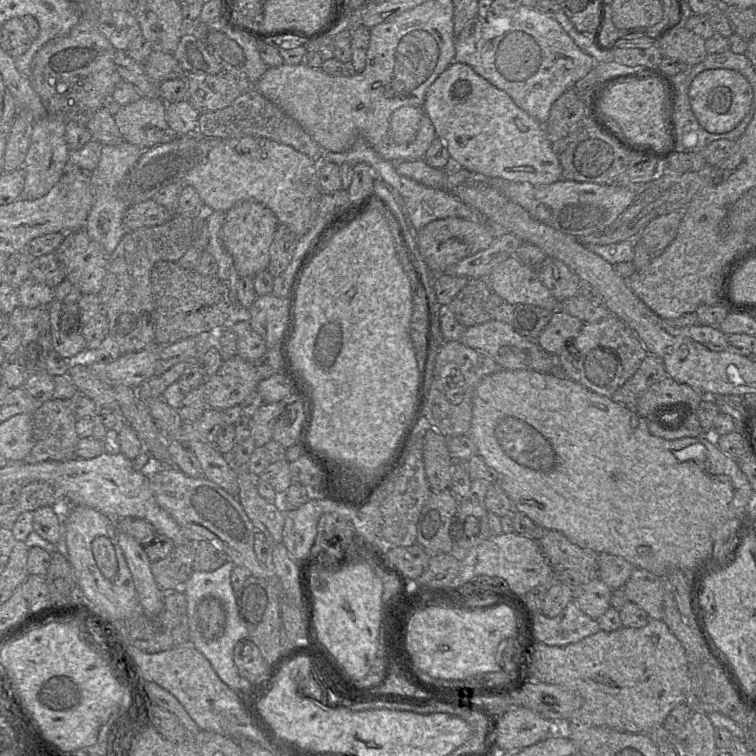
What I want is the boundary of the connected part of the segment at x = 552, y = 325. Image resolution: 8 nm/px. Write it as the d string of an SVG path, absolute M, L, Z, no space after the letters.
M558 309L553 312L550 322L538 336L536 342L544 351L559 354L566 343L579 334L582 326L581 320Z

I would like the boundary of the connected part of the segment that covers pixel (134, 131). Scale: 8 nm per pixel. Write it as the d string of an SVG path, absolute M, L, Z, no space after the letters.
M142 97L138 101L121 106L113 116L124 140L142 150L153 148L175 137L170 133L166 120L166 104L159 98Z

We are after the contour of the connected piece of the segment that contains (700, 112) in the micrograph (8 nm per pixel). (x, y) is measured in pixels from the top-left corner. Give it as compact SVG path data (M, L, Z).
M726 68L706 69L695 76L688 91L690 106L703 129L712 134L732 131L747 115L752 104L752 87L738 71Z

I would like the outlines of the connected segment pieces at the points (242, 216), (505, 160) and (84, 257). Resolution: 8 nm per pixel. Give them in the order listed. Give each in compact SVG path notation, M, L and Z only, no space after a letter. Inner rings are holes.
M255 200L239 201L225 213L221 241L231 255L240 277L254 277L257 273L267 269L270 259L269 247L277 227L278 220L274 213Z
M452 62L427 89L421 108L402 106L390 118L389 138L395 144L414 140L426 114L437 138L443 140L451 164L485 177L549 185L562 178L562 165L552 149L544 124L519 108L504 91L478 75L471 66Z
M85 229L66 233L55 254L64 267L66 279L82 294L98 294L100 292L109 255L100 244L88 236Z

